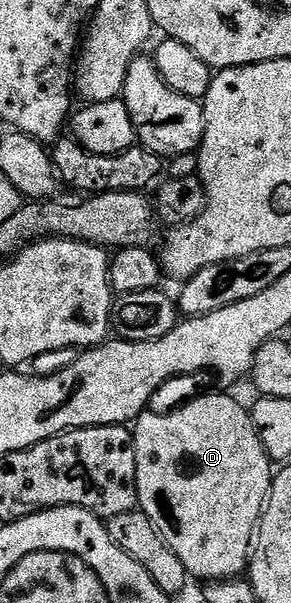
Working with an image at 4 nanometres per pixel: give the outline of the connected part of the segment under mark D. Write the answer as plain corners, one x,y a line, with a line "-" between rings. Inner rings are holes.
221,392
221,394
203,394
200,398
185,403
180,410
175,410
172,414
151,413
140,414
133,423
135,459
137,460
137,492
139,493
138,509
142,510
145,516
149,516
149,520
153,520
157,532
165,540
165,544
169,544
169,548
175,553
177,560
181,560
181,564
185,564
188,575
192,579
204,578
202,581
207,584
238,579
242,575
239,573
242,570
244,573
248,569
253,549
253,531
258,527
259,520
263,516
263,507
267,504
273,477
273,463
267,457
265,448
257,436
249,411
231,400
227,392

